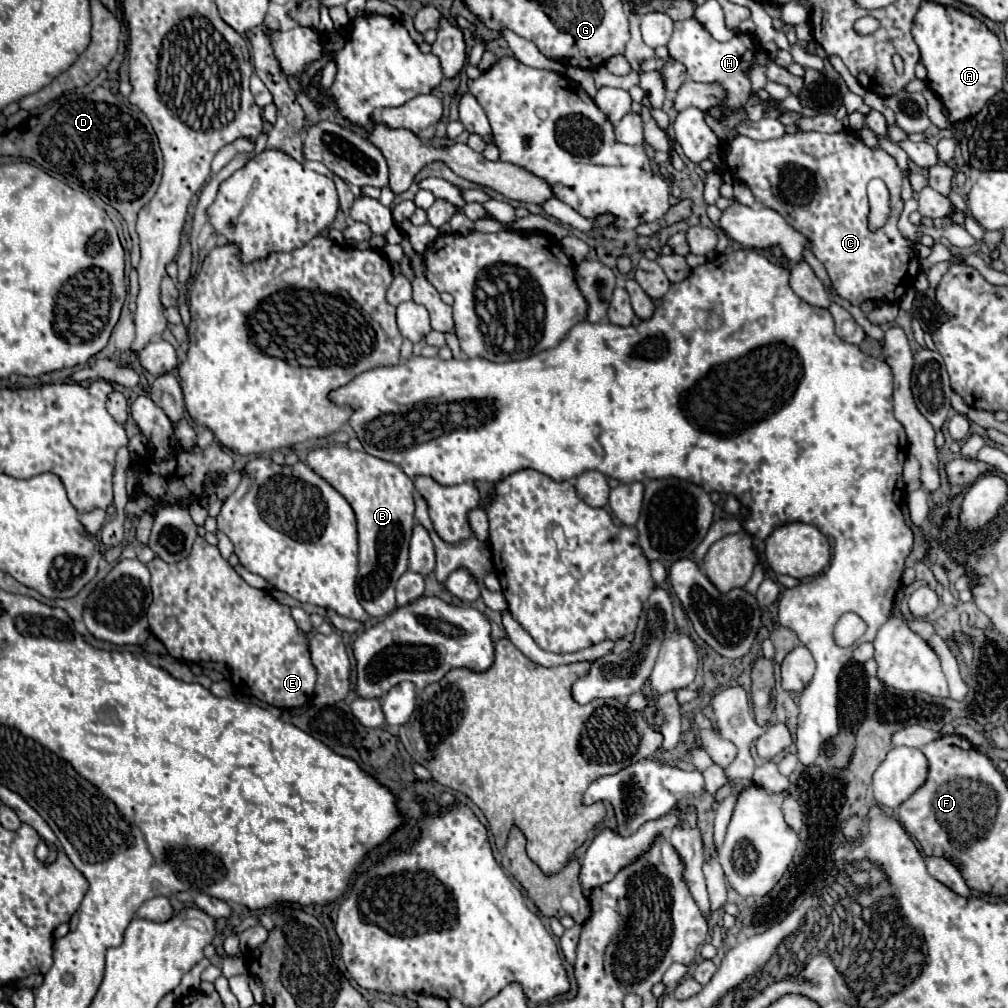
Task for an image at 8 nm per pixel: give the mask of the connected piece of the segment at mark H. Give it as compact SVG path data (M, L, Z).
M688 18L682 22L674 22L674 34L668 42L668 52L670 52L670 58L674 58L686 66L688 78L692 78L696 82L720 84L726 90L726 96L720 100L720 104L706 110L706 114L710 114L714 120L720 122L726 118L726 110L738 112L746 104L746 100L752 92L750 90L750 72L756 64L756 54L758 54L758 46L752 40L752 36L742 36L740 32L736 32L732 40L718 42L710 36L710 32L696 18Z

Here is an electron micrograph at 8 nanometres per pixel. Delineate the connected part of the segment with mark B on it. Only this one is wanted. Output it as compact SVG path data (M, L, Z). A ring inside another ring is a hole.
M338 444L312 450L306 464L352 506L358 520L360 544L358 600L372 618L388 616L396 610L396 580L408 570L408 542L414 526L414 482L398 464Z

